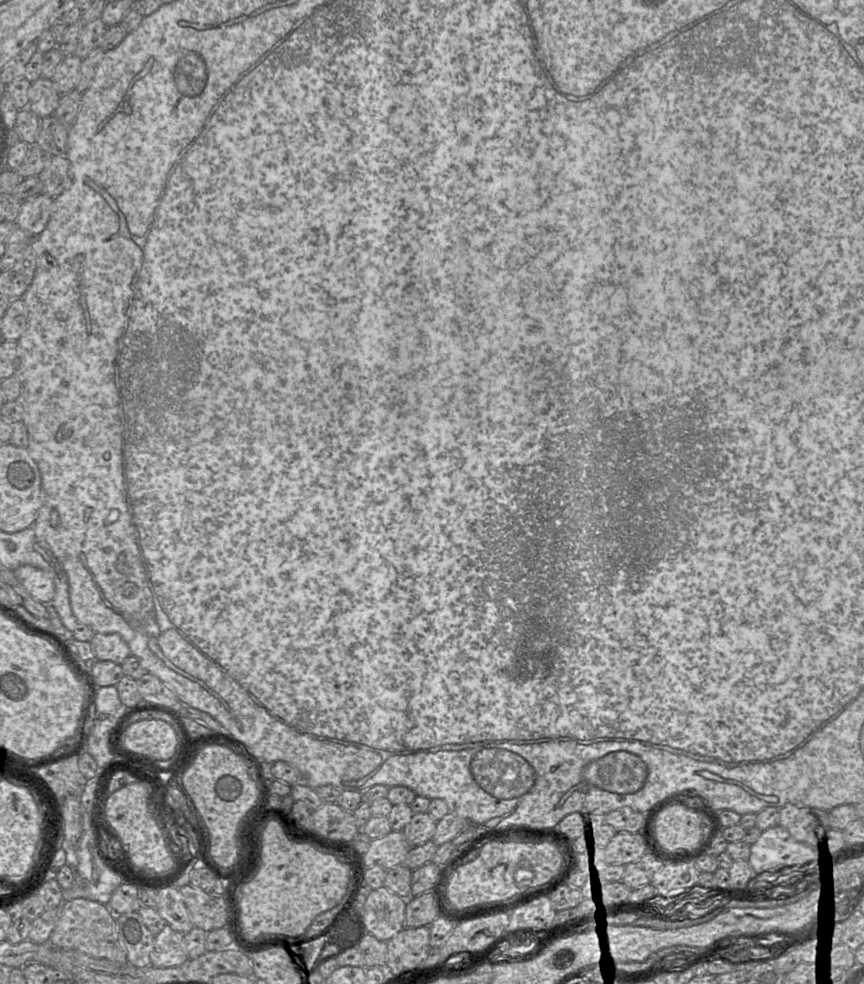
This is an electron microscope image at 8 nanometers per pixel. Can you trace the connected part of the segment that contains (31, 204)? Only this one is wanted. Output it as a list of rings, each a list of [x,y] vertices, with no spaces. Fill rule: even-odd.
[[[40,193],[24,201],[16,221],[17,226],[32,237],[38,236],[49,221],[54,199]]]

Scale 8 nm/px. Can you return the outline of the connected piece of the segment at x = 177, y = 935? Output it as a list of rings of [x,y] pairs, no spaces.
[[[166,924],[162,931],[155,936],[151,965],[157,968],[180,967],[187,960],[184,934]]]

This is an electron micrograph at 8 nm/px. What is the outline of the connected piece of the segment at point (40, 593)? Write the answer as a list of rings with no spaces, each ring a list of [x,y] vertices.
[[[22,565],[14,570],[15,577],[26,591],[37,601],[50,604],[55,595],[51,575],[31,565]]]

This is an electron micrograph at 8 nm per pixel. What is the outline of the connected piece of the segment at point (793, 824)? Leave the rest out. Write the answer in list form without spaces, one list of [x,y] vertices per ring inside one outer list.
[[[786,804],[779,809],[779,826],[785,828],[797,841],[810,847],[816,847],[832,830],[830,813],[817,808],[798,807]]]

